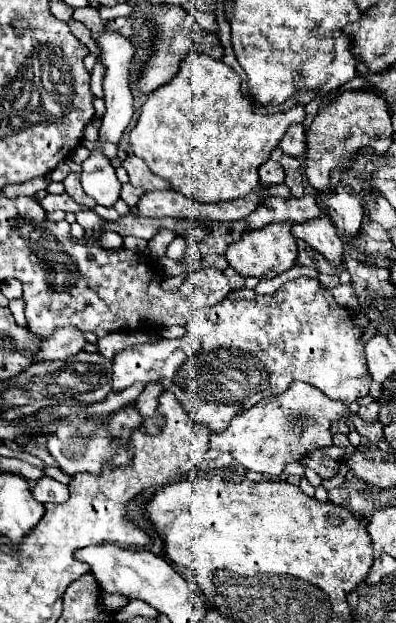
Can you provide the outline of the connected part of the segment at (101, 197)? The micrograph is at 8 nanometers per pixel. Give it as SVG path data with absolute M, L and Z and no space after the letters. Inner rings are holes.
M93 149L91 155L81 165L81 183L85 193L89 193L99 205L113 207L121 193L121 183L115 175L115 167L111 167L111 161L101 151Z

